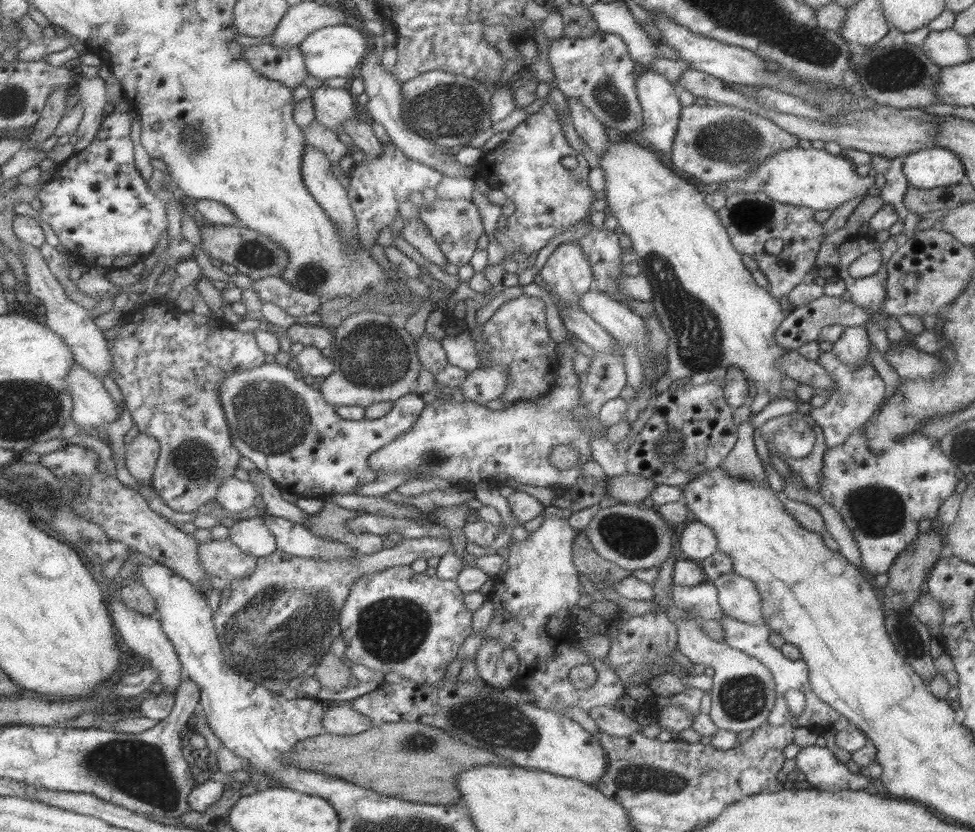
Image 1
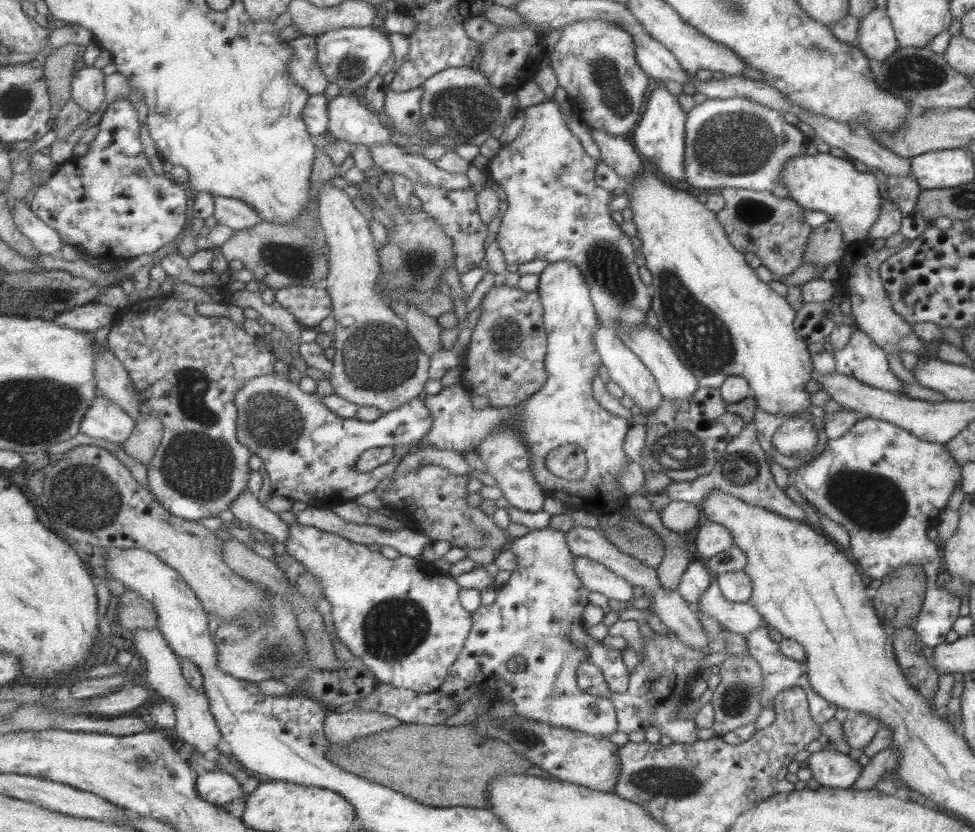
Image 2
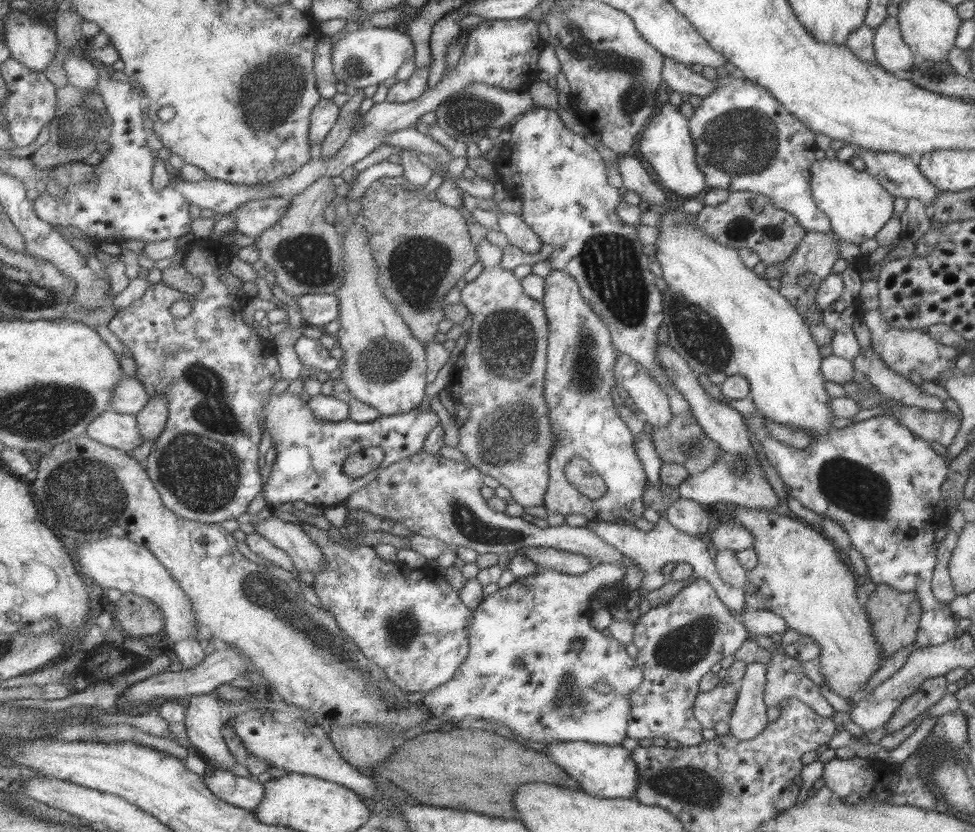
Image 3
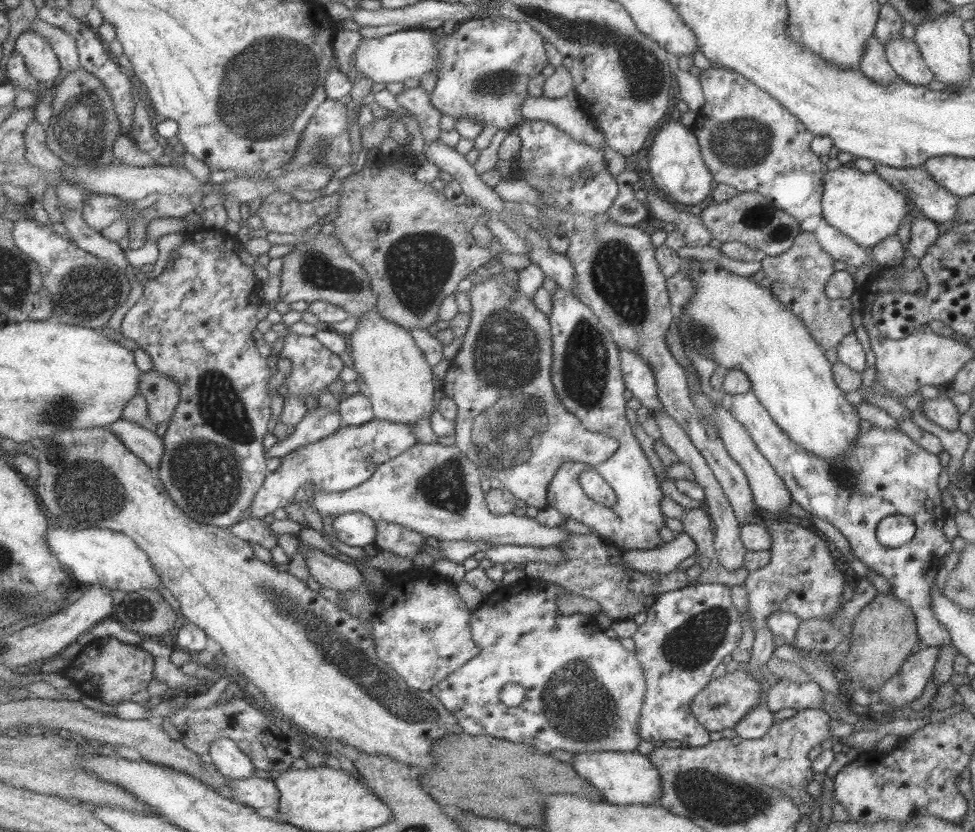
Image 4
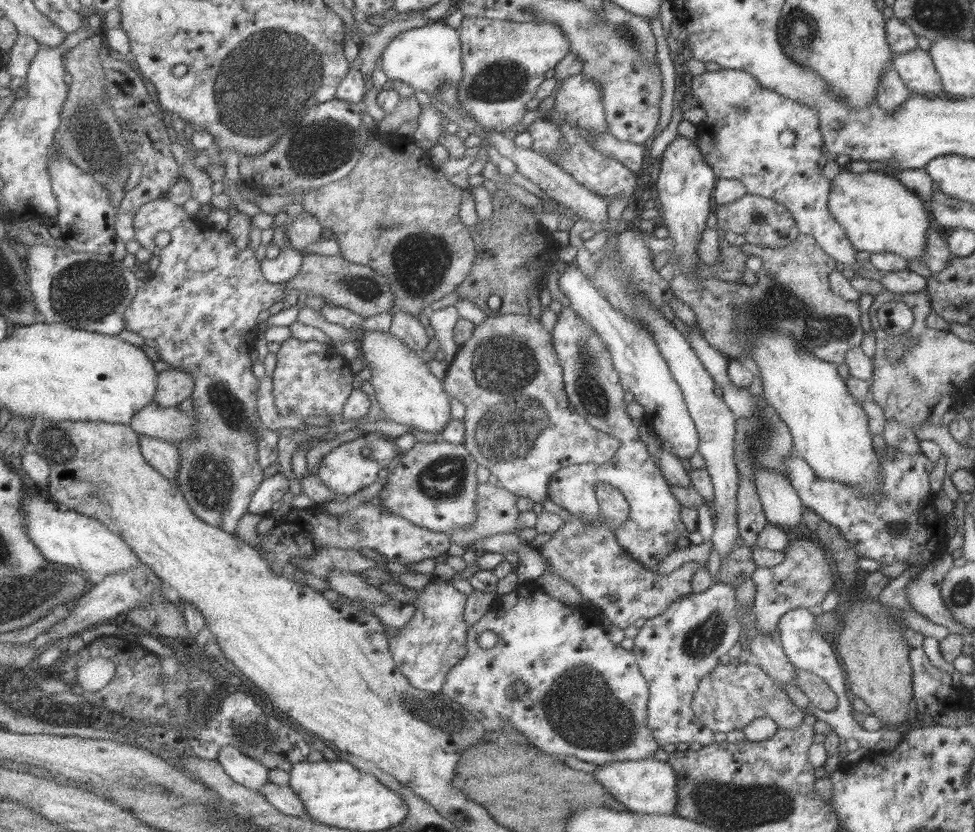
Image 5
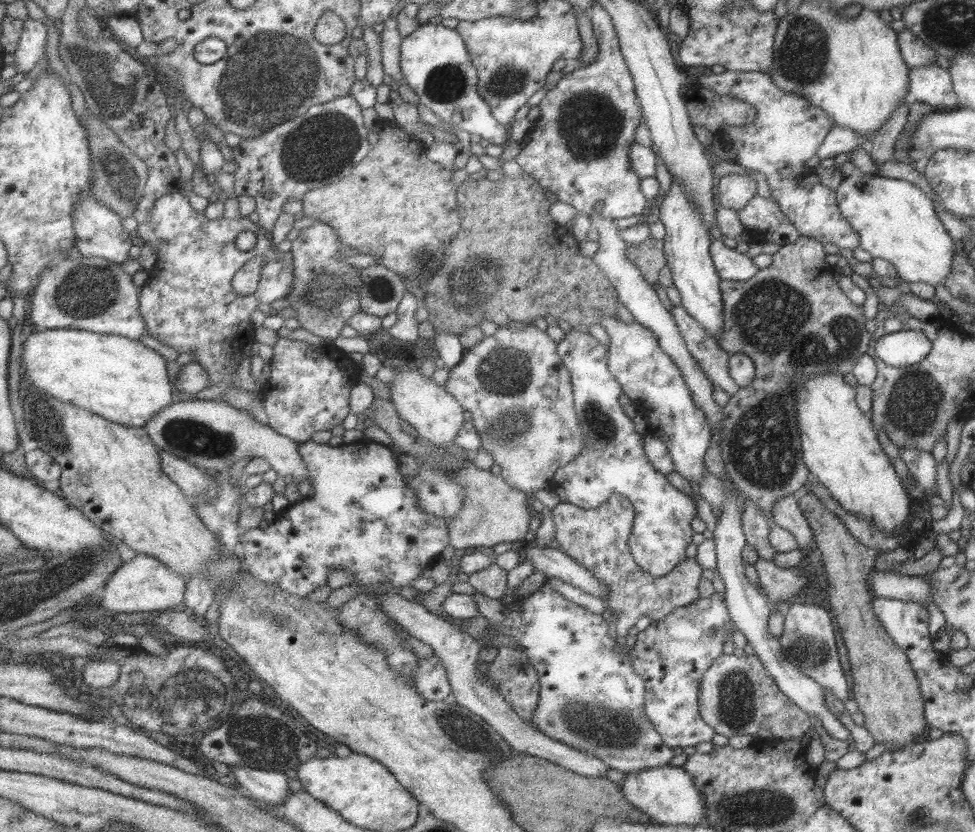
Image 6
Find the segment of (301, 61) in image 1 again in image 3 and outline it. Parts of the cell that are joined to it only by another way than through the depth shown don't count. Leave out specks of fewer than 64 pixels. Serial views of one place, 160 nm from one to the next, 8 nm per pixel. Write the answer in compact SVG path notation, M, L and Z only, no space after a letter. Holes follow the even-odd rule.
M323 35L317 43L315 57L315 72L318 78L318 89L321 96L333 98L337 94L337 82L339 79L334 73L332 63L332 52L334 49L333 40L330 36Z

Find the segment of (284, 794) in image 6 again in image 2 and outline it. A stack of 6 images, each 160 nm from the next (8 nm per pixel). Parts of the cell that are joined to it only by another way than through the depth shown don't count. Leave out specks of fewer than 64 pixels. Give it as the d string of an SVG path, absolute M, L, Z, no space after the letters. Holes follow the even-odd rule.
M135 629L131 631L134 638L136 654L145 661L144 671L148 685L157 690L157 694L175 706L178 721L173 732L180 742L188 743L204 756L214 756L217 744L221 742L223 734L216 718L212 715L211 701L205 690L197 690L189 683L183 674L181 657L171 648L167 637L158 629Z

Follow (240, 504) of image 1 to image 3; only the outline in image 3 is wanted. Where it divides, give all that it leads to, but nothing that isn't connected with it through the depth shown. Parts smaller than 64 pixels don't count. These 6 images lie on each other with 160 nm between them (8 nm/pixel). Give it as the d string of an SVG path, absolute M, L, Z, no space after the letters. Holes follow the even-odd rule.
M272 513L253 525L257 533L287 552L299 571L317 574L324 567L326 560L321 548L310 539L300 523L286 522Z

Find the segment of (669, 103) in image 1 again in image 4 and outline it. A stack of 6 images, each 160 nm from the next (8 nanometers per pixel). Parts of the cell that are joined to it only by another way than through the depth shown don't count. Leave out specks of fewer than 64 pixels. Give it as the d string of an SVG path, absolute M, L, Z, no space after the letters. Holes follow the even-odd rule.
M673 119L661 124L653 136L648 148L647 172L664 198L685 206L685 210L699 205L712 192L715 185L701 158L699 145L691 127L685 127Z

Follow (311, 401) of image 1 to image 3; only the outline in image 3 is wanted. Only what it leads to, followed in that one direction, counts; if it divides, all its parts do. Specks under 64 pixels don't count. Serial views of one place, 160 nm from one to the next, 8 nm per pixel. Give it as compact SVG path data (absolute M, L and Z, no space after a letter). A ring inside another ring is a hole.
M293 392L272 394L268 400L262 412L262 427L276 444L276 457L273 471L261 494L270 508L299 500L319 507L341 505L360 488L378 479L380 470L421 453L427 437L441 424L439 414L427 408L416 408L398 415L382 415L373 422L357 422L351 418L326 421L316 417L310 404ZM369 447L383 447L385 450L386 459L381 468L361 478L348 476L344 469L346 460Z

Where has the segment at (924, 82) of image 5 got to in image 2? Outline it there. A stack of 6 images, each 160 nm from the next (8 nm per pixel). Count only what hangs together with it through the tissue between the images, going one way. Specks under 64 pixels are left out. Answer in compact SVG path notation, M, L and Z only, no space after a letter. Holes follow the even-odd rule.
M873 5L858 22L856 46L875 64L889 56L898 46L884 8Z

